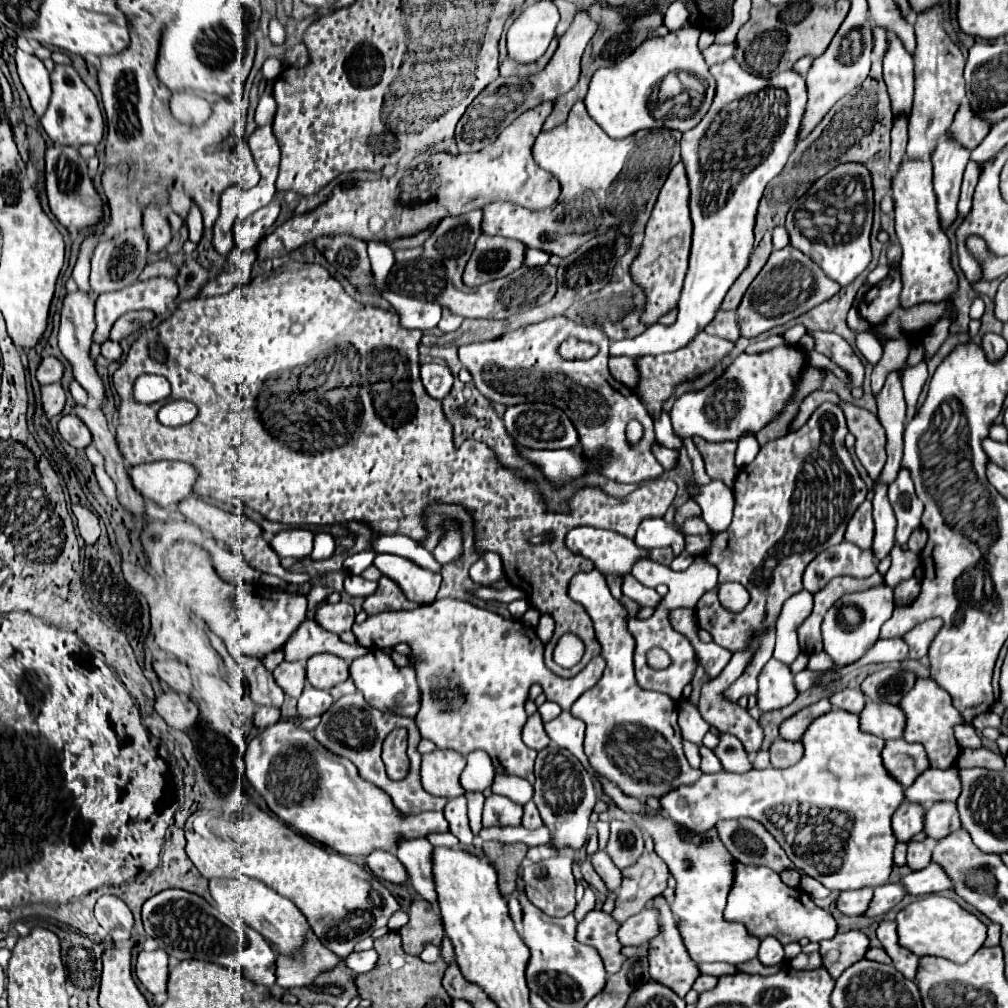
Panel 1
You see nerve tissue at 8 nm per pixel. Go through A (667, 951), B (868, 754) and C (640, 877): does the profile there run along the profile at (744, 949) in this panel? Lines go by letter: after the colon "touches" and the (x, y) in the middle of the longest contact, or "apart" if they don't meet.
A: touches (679, 934)
B: touches (669, 817)
C: touches (663, 861)

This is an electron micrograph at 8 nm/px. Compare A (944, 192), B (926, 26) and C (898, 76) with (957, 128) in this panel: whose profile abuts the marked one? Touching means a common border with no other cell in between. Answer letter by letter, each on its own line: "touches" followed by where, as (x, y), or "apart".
A: touches (958, 142)
B: touches (954, 116)
C: apart

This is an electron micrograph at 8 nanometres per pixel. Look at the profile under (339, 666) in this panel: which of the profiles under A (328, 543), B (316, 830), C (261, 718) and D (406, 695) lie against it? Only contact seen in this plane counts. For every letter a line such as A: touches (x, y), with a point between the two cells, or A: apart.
A: apart
B: apart
C: apart
D: touches (348, 669)

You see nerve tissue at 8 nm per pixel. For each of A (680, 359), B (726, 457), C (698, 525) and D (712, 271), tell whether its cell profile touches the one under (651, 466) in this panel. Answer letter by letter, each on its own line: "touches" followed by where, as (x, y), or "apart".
A: touches (643, 404)
B: apart
C: apart
D: touches (608, 349)

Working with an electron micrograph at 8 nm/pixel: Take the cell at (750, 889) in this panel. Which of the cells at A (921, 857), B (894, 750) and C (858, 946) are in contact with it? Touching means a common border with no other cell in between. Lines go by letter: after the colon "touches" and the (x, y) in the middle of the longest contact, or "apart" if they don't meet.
A: apart
B: apart
C: touches (830, 938)

